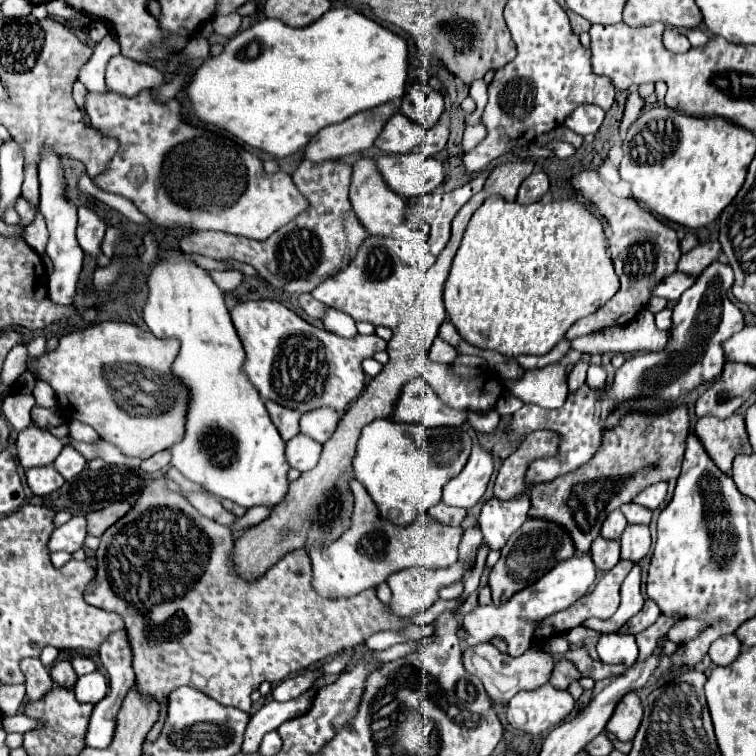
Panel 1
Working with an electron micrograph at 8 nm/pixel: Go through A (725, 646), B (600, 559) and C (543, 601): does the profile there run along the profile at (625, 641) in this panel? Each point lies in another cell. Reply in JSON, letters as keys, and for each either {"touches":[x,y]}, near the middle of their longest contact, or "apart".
{"A":"apart","B":"apart","C":"apart"}

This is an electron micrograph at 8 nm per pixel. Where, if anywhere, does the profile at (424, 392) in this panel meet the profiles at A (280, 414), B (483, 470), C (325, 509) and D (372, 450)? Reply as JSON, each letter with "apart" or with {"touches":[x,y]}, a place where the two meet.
{"A":"apart","B":"apart","C":{"touches":[398,397]},"D":{"touches":[424,425]}}

